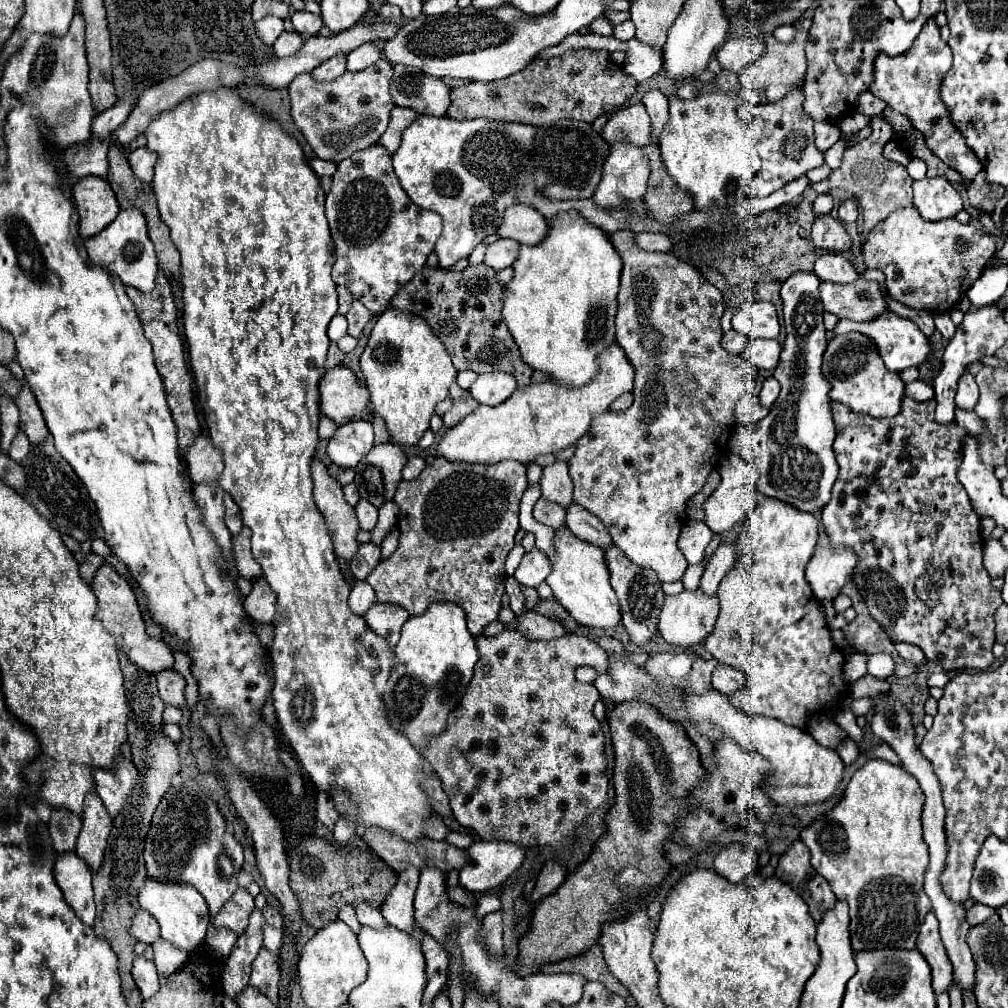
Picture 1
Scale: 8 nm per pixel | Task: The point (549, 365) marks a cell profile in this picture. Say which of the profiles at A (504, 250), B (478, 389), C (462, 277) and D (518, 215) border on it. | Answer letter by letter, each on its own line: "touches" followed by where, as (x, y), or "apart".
A: touches (516, 255)
B: apart
C: touches (511, 332)
D: touches (540, 241)

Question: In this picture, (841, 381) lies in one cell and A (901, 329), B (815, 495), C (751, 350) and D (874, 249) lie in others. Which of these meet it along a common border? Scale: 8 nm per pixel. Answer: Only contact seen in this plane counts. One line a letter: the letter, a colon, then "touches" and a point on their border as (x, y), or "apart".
A: touches (875, 347)
B: touches (823, 374)
C: apart
D: apart

